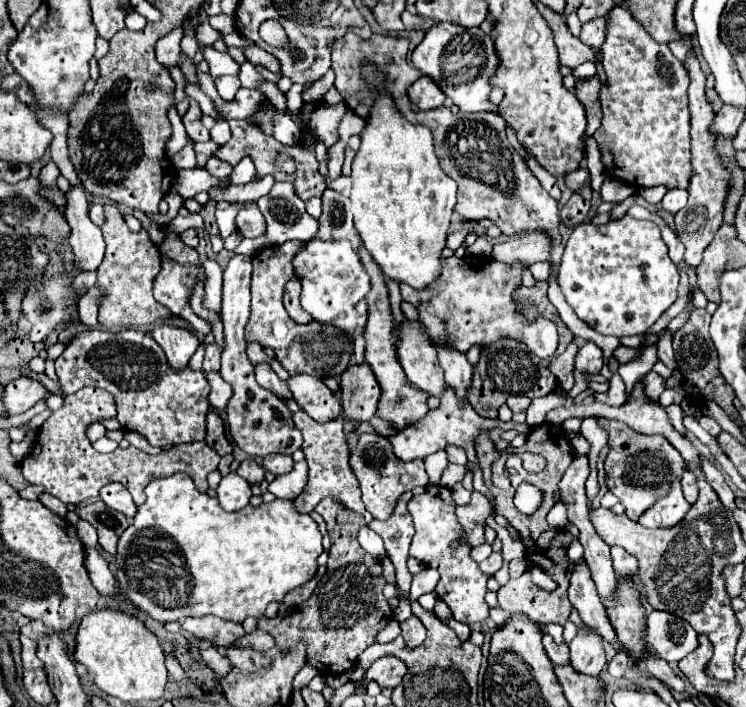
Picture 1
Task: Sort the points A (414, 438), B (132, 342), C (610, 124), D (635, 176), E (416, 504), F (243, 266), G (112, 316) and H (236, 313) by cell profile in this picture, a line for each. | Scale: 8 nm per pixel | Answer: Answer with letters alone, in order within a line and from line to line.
A
B
C D
E
F H
G

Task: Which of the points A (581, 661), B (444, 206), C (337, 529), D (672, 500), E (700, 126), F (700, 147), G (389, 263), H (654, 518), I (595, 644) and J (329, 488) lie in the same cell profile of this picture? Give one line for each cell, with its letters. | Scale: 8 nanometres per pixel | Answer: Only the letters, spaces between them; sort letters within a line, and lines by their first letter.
A I
B G
C
D H
E F
J

